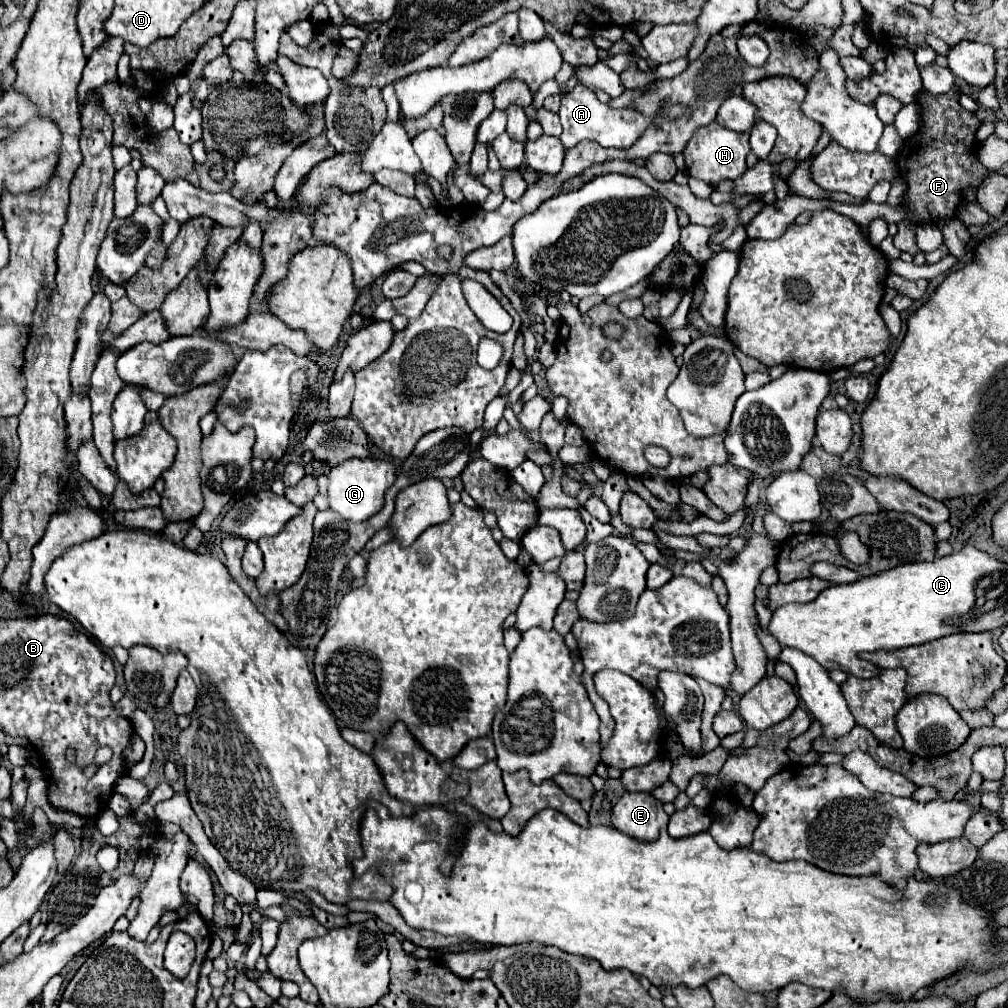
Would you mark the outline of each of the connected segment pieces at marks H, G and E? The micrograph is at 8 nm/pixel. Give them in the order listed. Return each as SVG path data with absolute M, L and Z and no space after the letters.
M717 122L697 128L683 152L685 168L689 176L699 178L711 186L717 186L721 180L739 178L747 170L747 164L745 164L747 154L749 154L749 132L733 132L729 128L719 126Z
M351 458L349 462L341 462L341 466L335 466L329 472L329 508L333 508L343 520L363 522L383 508L385 490L393 486L395 478L395 466L383 458Z
M625 792L613 806L611 822L613 828L635 840L653 842L659 836L659 830L667 826L669 816L651 794Z

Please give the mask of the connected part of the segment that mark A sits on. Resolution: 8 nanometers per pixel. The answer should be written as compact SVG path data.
M581 84L561 98L559 116L563 126L559 140L563 142L565 148L573 148L581 140L597 140L605 148L629 148L649 126L649 120L643 114L637 114L635 110L629 108L613 110L607 104L601 104L597 96L591 90L585 90L585 86Z

